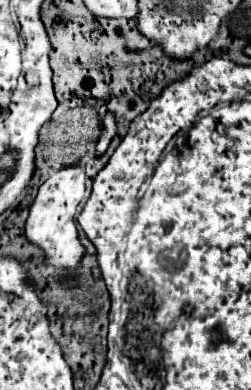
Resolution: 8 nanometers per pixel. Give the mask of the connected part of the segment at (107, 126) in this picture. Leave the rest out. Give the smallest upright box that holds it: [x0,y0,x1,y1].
[94,112,118,156]

